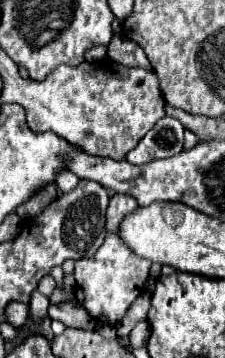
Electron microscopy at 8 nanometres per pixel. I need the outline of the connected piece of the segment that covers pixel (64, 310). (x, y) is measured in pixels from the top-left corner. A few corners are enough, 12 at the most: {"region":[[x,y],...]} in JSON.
{"region":[[78,302],[52,304],[48,316],[72,328],[96,328]]}

